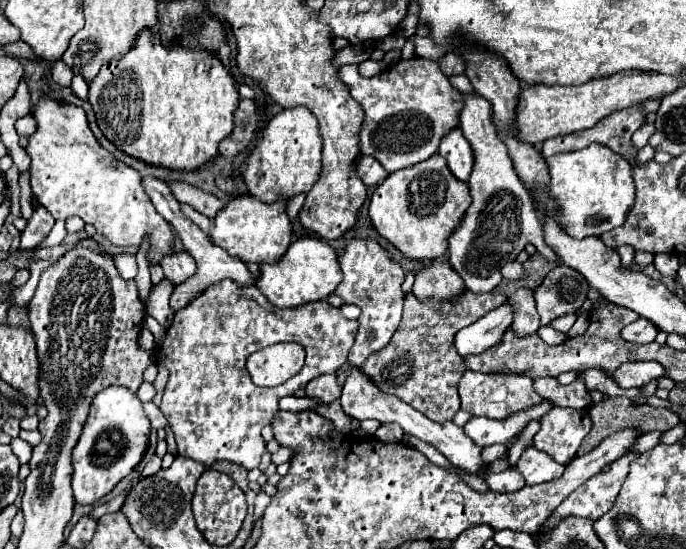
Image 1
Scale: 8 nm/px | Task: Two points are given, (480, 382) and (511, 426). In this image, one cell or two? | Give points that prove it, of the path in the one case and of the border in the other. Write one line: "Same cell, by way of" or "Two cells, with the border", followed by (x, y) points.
Two cells, with the border (473, 416), (483, 416), (494, 420), (503, 420), (507, 417), (510, 417), (512, 414), (530, 409), (535, 405), (541, 404), (544, 400)

